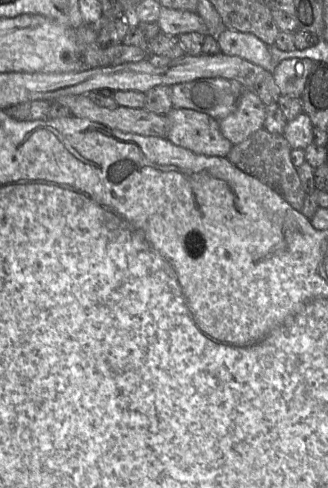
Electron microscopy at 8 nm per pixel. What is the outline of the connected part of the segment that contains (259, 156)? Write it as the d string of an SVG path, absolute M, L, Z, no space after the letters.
M261 128L243 142L233 145L226 158L243 172L266 184L282 196L296 211L301 212L306 192L297 168L291 161L292 148L282 134L272 134Z

